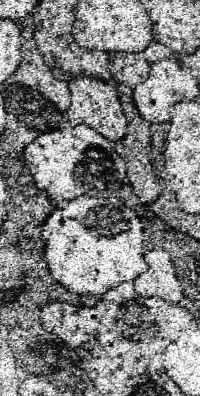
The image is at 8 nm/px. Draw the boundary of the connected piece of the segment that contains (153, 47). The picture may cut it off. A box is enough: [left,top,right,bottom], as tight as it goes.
[142,38,170,64]

